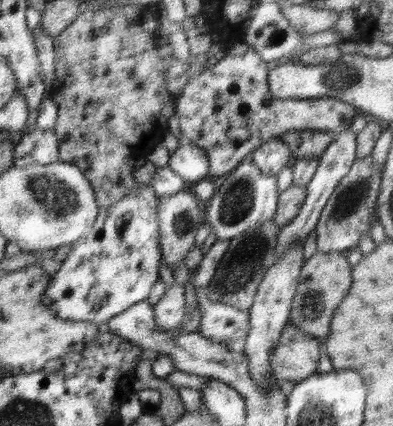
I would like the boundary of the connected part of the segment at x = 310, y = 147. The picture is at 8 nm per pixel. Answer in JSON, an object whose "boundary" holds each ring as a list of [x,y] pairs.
{"boundary":[[[290,130],[278,137],[290,147],[293,160],[318,158],[334,139],[334,134],[320,130]]]}

